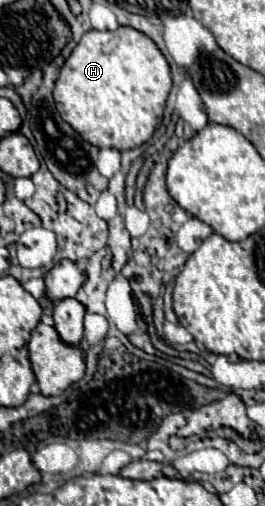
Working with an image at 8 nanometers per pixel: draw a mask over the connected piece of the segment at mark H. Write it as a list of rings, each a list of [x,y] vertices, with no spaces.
[[[119,27],[115,31],[87,31],[81,43],[73,49],[71,57],[61,67],[55,83],[55,105],[61,117],[77,131],[85,141],[95,147],[113,147],[119,151],[135,149],[149,141],[161,125],[165,101],[171,91],[171,69],[157,45],[141,31],[133,27]]]

